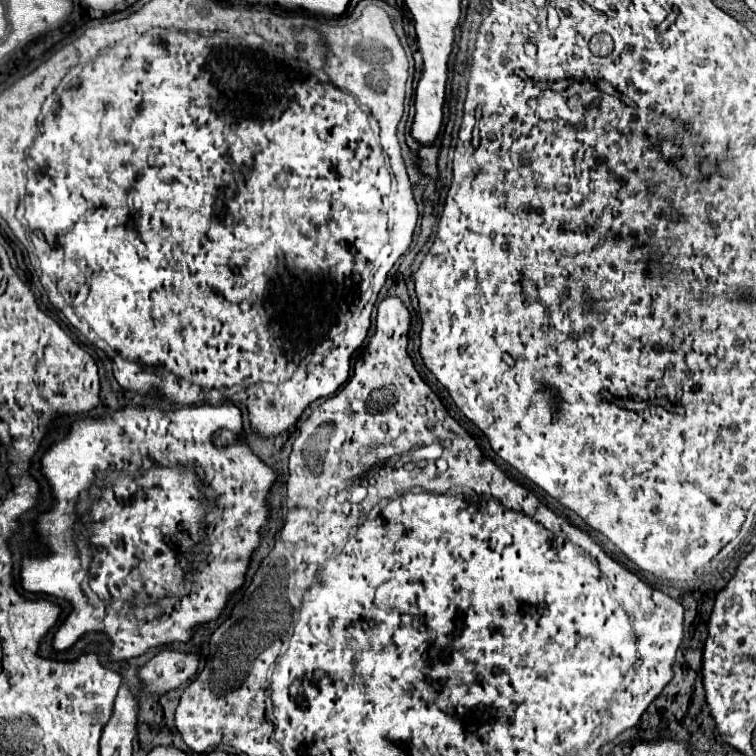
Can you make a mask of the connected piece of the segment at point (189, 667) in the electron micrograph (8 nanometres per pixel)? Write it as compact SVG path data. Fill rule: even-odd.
M162 648L148 664L142 666L140 678L146 682L150 692L166 692L184 684L190 676L198 672L200 652L182 652L172 648Z

